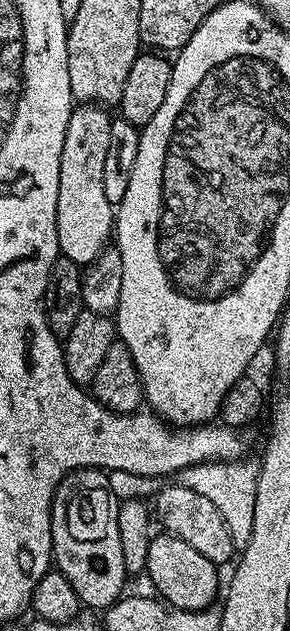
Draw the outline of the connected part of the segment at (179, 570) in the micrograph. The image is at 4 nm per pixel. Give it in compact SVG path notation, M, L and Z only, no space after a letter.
M163 531L154 534L149 545L149 559L147 560L147 567L145 570L146 576L149 575L154 587L161 593L160 598L173 609L181 611L195 611L212 608L214 603L218 600L221 585L219 589L219 569L213 562L209 561L207 557L198 553L194 547L190 547L186 541L179 539L175 535Z

